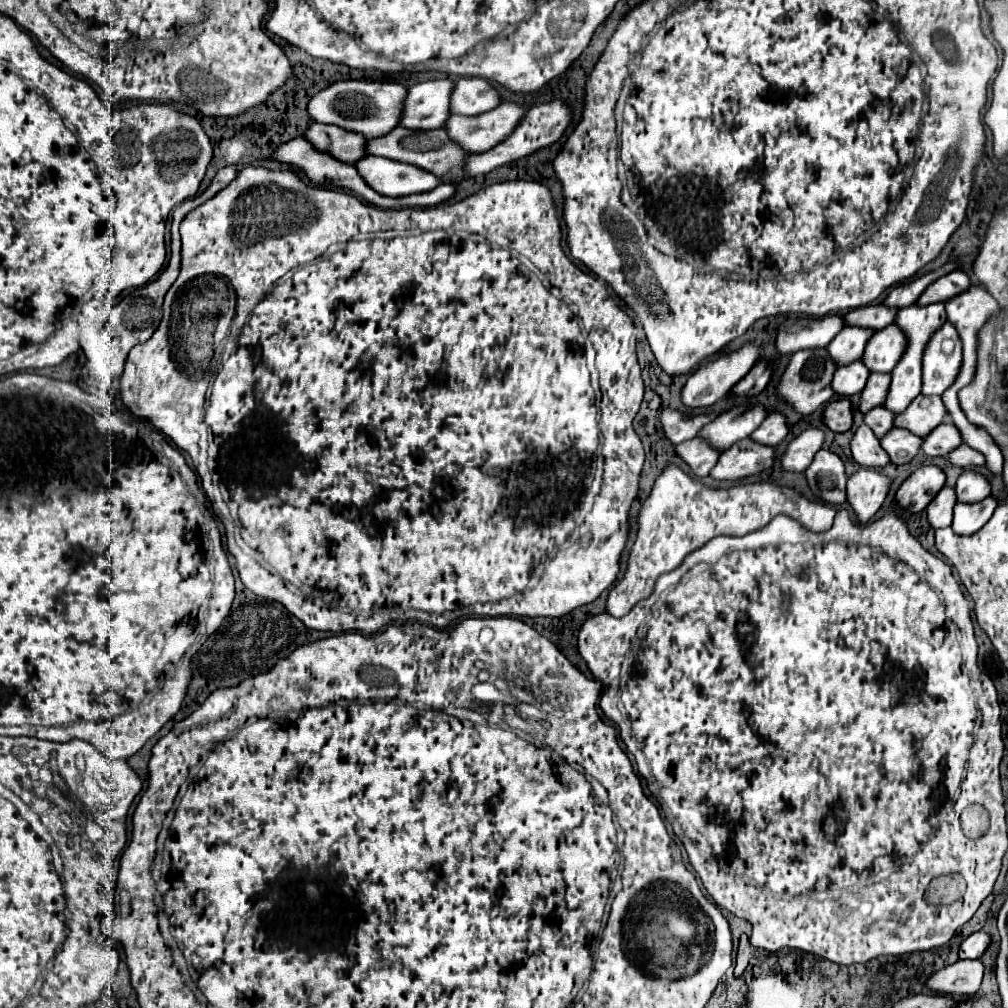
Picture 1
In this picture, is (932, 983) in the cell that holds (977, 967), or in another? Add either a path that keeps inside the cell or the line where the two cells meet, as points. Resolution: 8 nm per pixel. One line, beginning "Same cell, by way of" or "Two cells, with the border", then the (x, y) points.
Same cell, by way of (946, 980)

